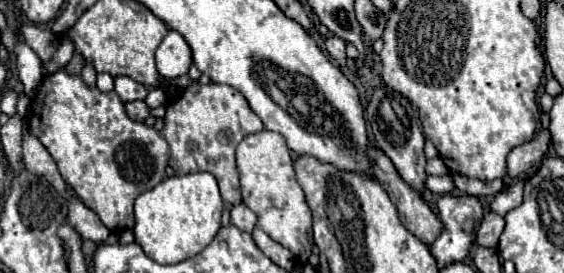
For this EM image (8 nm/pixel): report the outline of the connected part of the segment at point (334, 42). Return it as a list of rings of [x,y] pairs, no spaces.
[[[328,35],[326,39],[326,51],[330,53],[330,57],[338,63],[338,65],[346,65],[346,45],[340,37]]]

